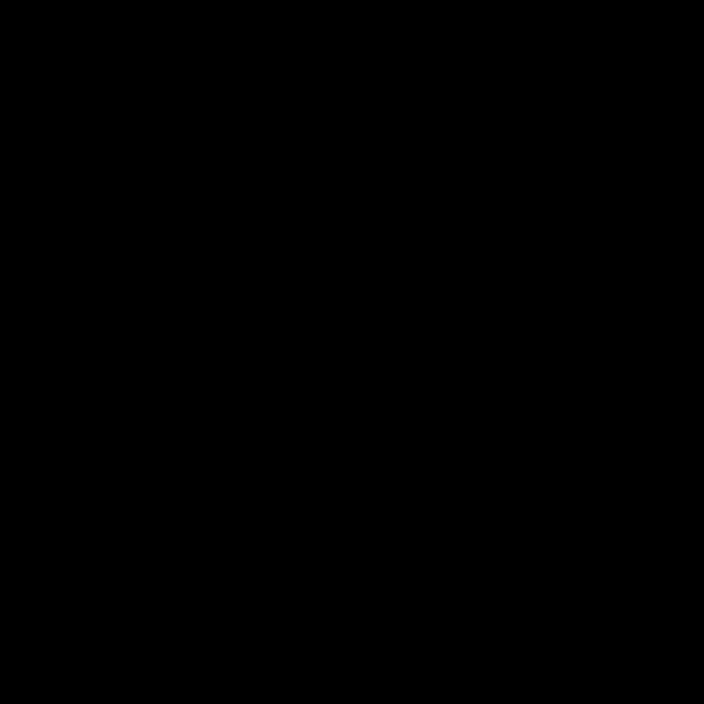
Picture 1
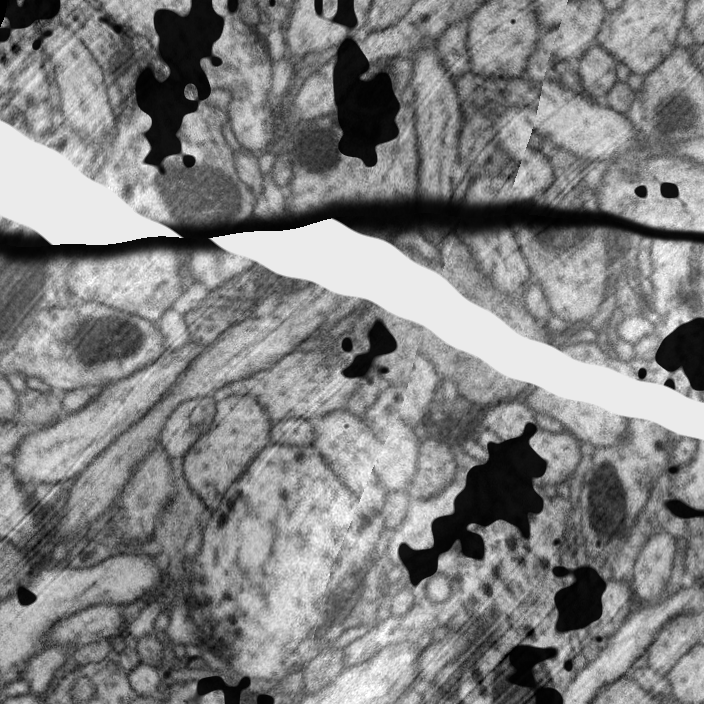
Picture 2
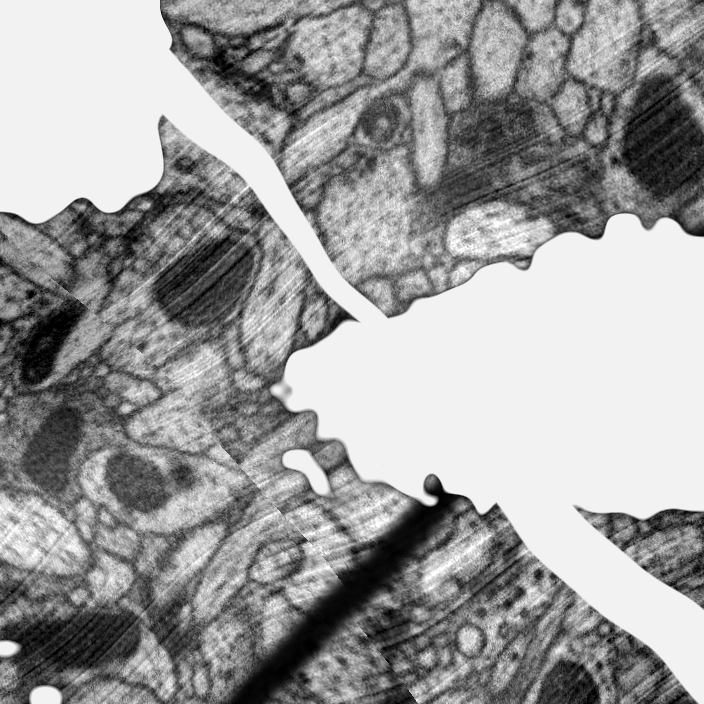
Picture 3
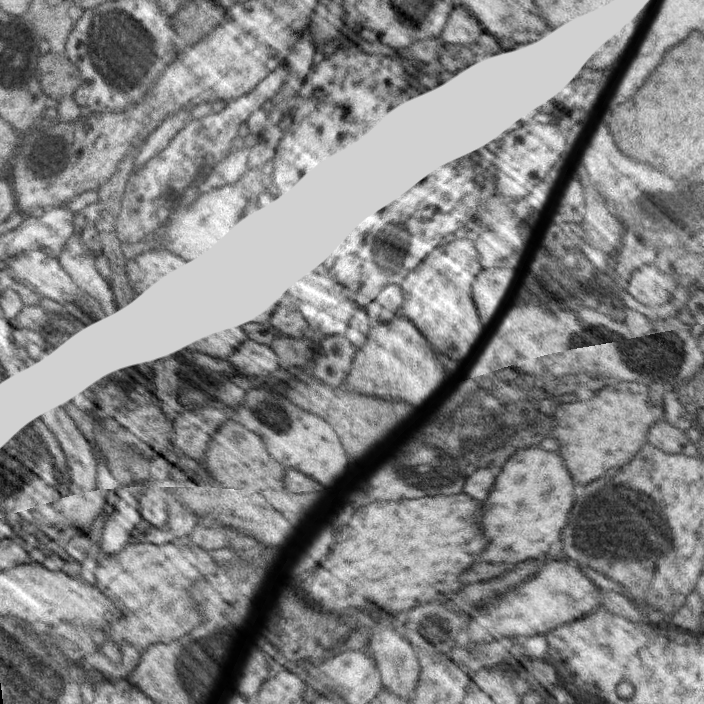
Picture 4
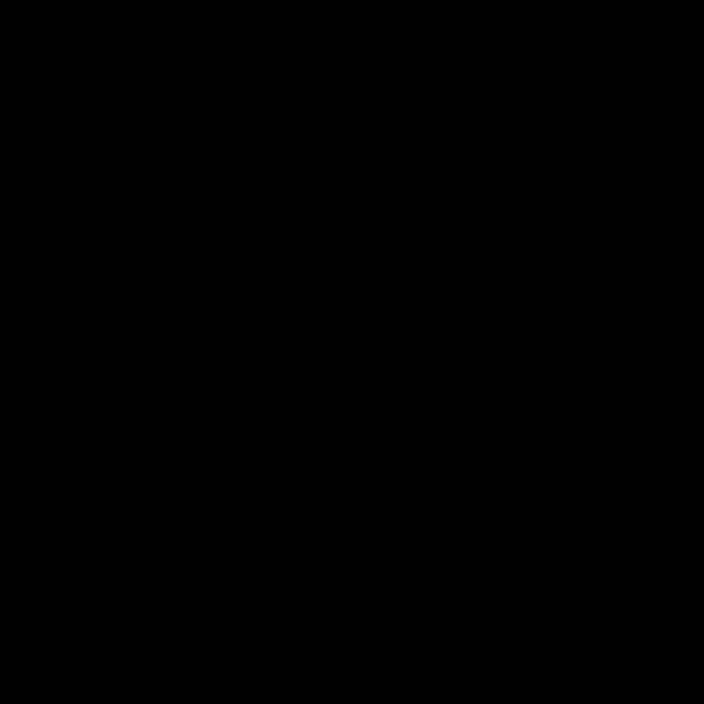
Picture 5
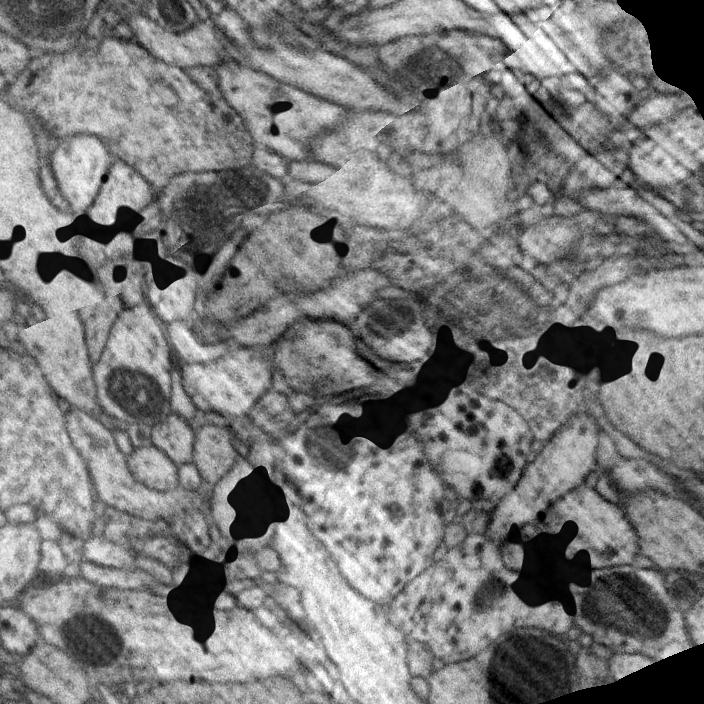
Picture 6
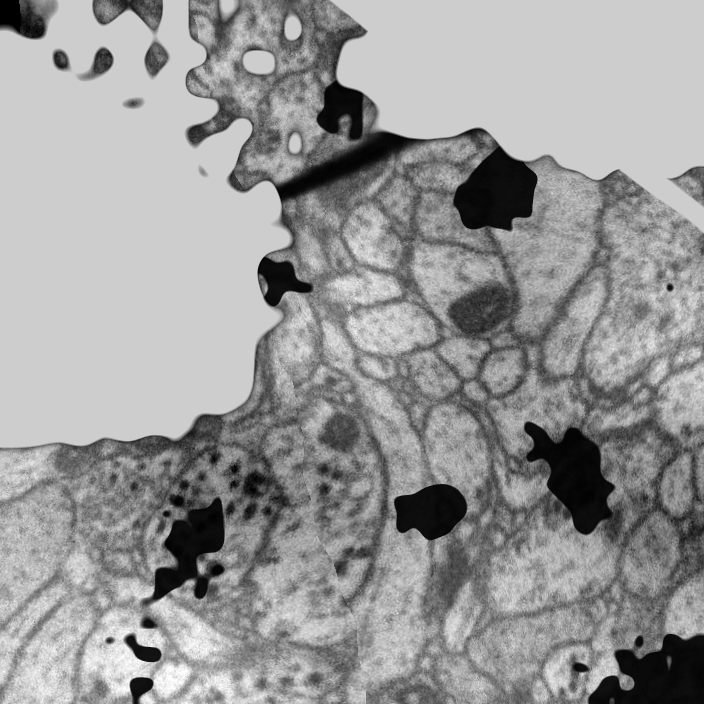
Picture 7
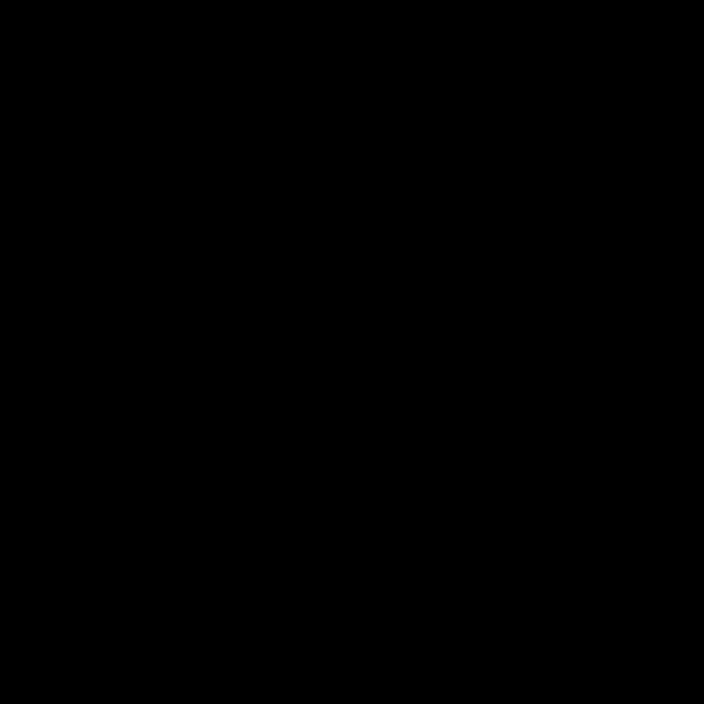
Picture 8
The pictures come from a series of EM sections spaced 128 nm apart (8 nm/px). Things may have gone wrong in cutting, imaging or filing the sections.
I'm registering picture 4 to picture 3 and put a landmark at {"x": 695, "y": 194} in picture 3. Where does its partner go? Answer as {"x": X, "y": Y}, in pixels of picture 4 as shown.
{"x": 204, "y": 634}

